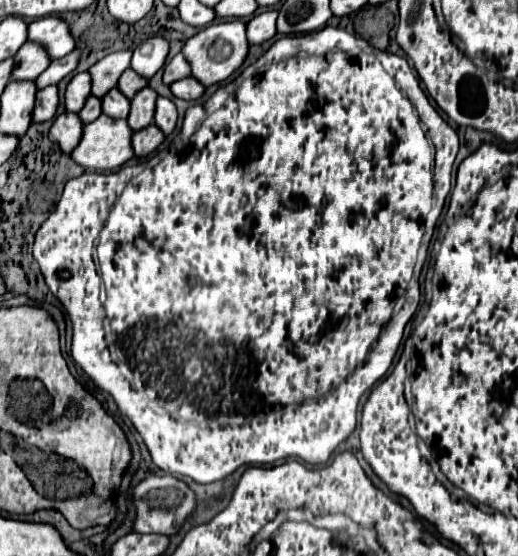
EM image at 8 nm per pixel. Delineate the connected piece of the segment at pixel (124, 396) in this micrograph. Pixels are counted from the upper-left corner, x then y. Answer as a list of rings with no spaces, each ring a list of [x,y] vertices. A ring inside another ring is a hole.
[[[327,25],[305,35],[285,35],[277,39],[253,65],[245,67],[237,79],[219,86],[205,104],[187,109],[179,138],[171,141],[149,167],[145,167],[145,163],[125,165],[113,173],[83,173],[69,179],[55,211],[35,233],[33,255],[49,291],[63,305],[73,329],[87,329],[85,333],[73,333],[71,357],[99,391],[115,399],[119,413],[133,423],[153,463],[165,473],[189,477],[195,483],[213,483],[241,465],[271,465],[285,457],[299,457],[305,463],[325,463],[339,443],[355,429],[355,413],[361,395],[391,367],[403,339],[403,329],[422,303],[419,277],[445,199],[451,191],[451,172],[459,151],[459,137],[431,107],[407,61],[388,51],[374,49],[366,40],[340,27]],[[101,279],[107,291],[103,305],[99,301]],[[101,315],[105,315],[107,323],[101,321]],[[97,323],[101,323],[99,331],[89,331]]]

